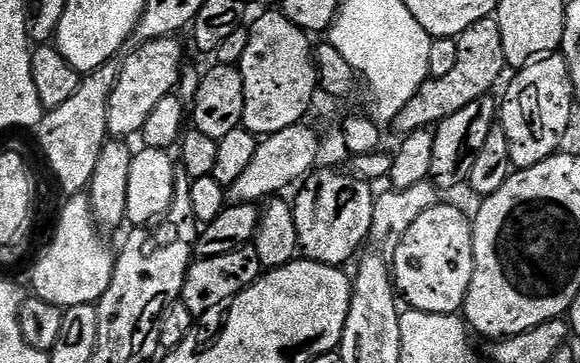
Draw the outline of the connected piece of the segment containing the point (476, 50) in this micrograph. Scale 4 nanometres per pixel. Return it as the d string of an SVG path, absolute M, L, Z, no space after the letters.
M486 17L473 23L468 30L457 37L458 56L455 69L442 78L429 77L421 84L420 90L412 96L411 101L391 120L390 128L398 136L414 133L416 130L432 128L457 111L462 110L476 99L489 95L502 72L505 73L503 38L500 35L499 22L495 17Z

